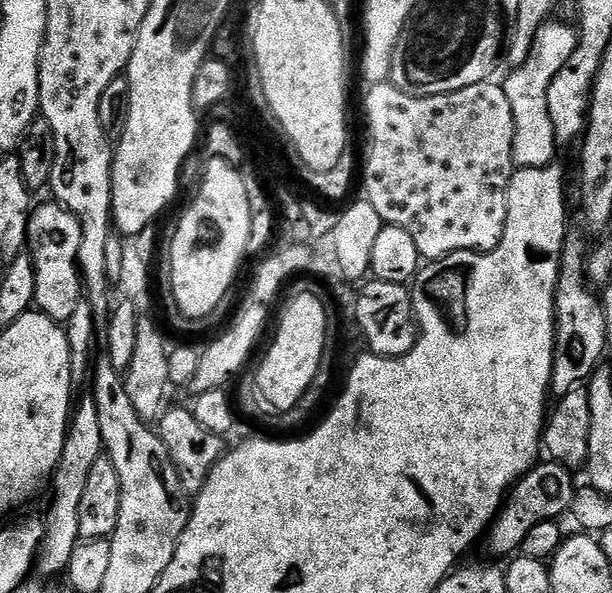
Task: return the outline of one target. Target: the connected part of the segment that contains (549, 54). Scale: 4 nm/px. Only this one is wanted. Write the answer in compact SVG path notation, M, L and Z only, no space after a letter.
M549 19L538 29L531 44L526 61L516 68L502 84L506 99L510 102L511 115L514 117L514 147L512 163L516 169L537 169L543 165L553 164L552 157L558 152L556 136L550 123L548 110L548 91L554 76L566 65L566 62L577 49L579 34L577 30L557 19Z

